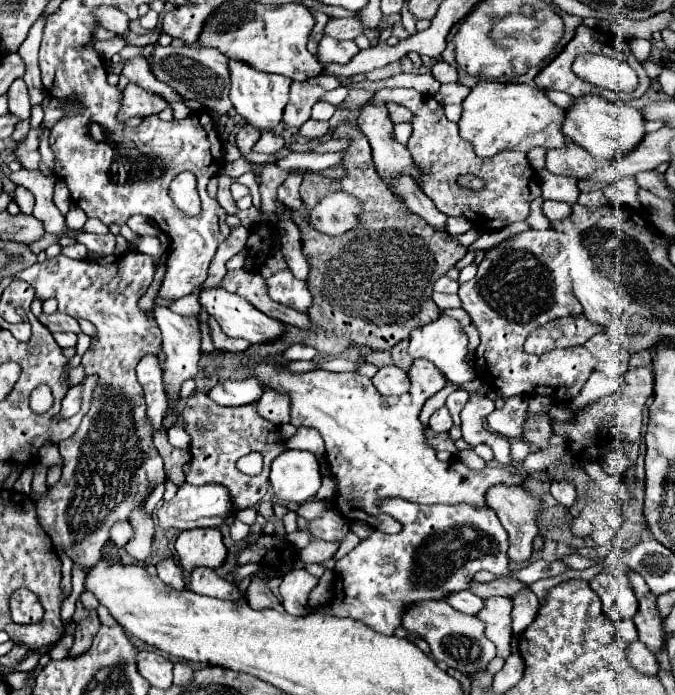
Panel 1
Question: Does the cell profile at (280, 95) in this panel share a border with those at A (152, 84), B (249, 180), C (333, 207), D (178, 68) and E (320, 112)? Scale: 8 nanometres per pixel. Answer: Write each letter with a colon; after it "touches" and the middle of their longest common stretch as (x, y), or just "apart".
A: apart
B: apart
C: apart
D: touches (230, 83)
E: apart

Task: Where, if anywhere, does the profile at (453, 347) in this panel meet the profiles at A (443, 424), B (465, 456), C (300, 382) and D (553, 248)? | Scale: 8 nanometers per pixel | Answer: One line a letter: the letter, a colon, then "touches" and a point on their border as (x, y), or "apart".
A: apart
B: apart
C: touches (435, 367)
D: touches (475, 368)

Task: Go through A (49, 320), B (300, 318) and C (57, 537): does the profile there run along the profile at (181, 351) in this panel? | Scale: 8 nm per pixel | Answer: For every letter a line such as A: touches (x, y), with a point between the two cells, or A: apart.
A: apart
B: apart
C: touches (159, 330)

